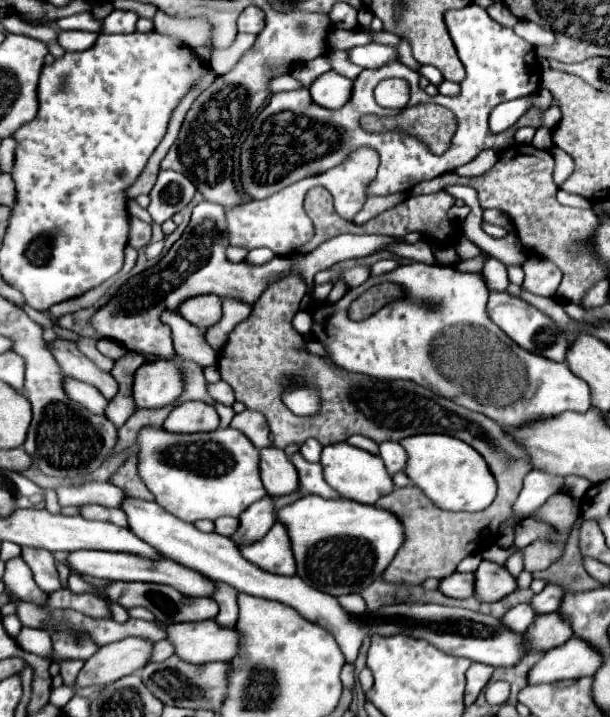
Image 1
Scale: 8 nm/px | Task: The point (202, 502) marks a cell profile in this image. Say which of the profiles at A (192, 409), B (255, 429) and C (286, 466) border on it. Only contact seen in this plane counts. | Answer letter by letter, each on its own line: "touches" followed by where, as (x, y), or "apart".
A: touches (188, 433)
B: touches (245, 437)
C: touches (259, 473)

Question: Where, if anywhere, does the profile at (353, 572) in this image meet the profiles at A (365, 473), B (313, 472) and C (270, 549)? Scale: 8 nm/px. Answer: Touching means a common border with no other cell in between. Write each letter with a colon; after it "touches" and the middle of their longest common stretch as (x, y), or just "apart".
A: touches (356, 501)
B: touches (320, 495)
C: touches (291, 544)

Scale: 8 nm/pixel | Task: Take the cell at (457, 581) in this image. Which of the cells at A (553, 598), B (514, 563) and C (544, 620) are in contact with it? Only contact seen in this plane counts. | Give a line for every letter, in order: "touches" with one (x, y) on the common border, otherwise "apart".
A: apart
B: apart
C: apart

